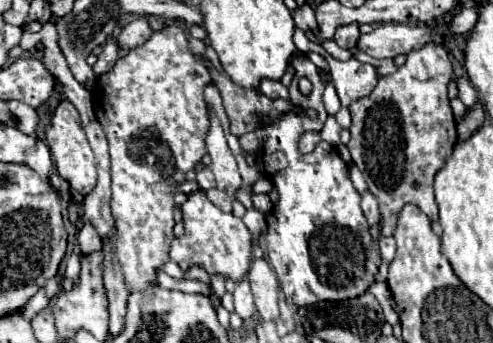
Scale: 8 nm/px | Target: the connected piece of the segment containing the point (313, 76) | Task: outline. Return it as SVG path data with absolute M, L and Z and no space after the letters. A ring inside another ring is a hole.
M304 54L294 56L292 66L296 68L296 76L290 84L290 100L296 102L296 106L316 110L316 118L284 116L284 118L280 118L280 122L276 122L276 126L264 126L264 128L256 130L256 134L264 140L264 146L258 150L262 174L270 178L270 182L276 186L276 190L280 194L278 208L274 208L266 216L266 222L268 222L268 232L264 234L264 242L268 244L266 256L268 256L270 266L278 274L280 288L288 302L292 302L296 306L308 306L308 304L322 302L322 300L330 300L330 302L352 300L352 298L358 298L360 294L364 294L370 288L370 284L374 282L374 276L378 274L378 268L380 268L378 242L372 240L372 236L368 232L368 222L360 208L360 194L352 186L352 182L348 178L348 164L342 162L342 158L338 156L338 150L334 146L330 146L328 142L318 142L310 154L302 154L298 150L300 136L304 132L320 132L326 122L328 114L322 104L322 92L324 92L326 84L320 76L320 68L316 68L308 56L304 56ZM300 78L308 78L312 82L314 98L308 98L298 90Z

